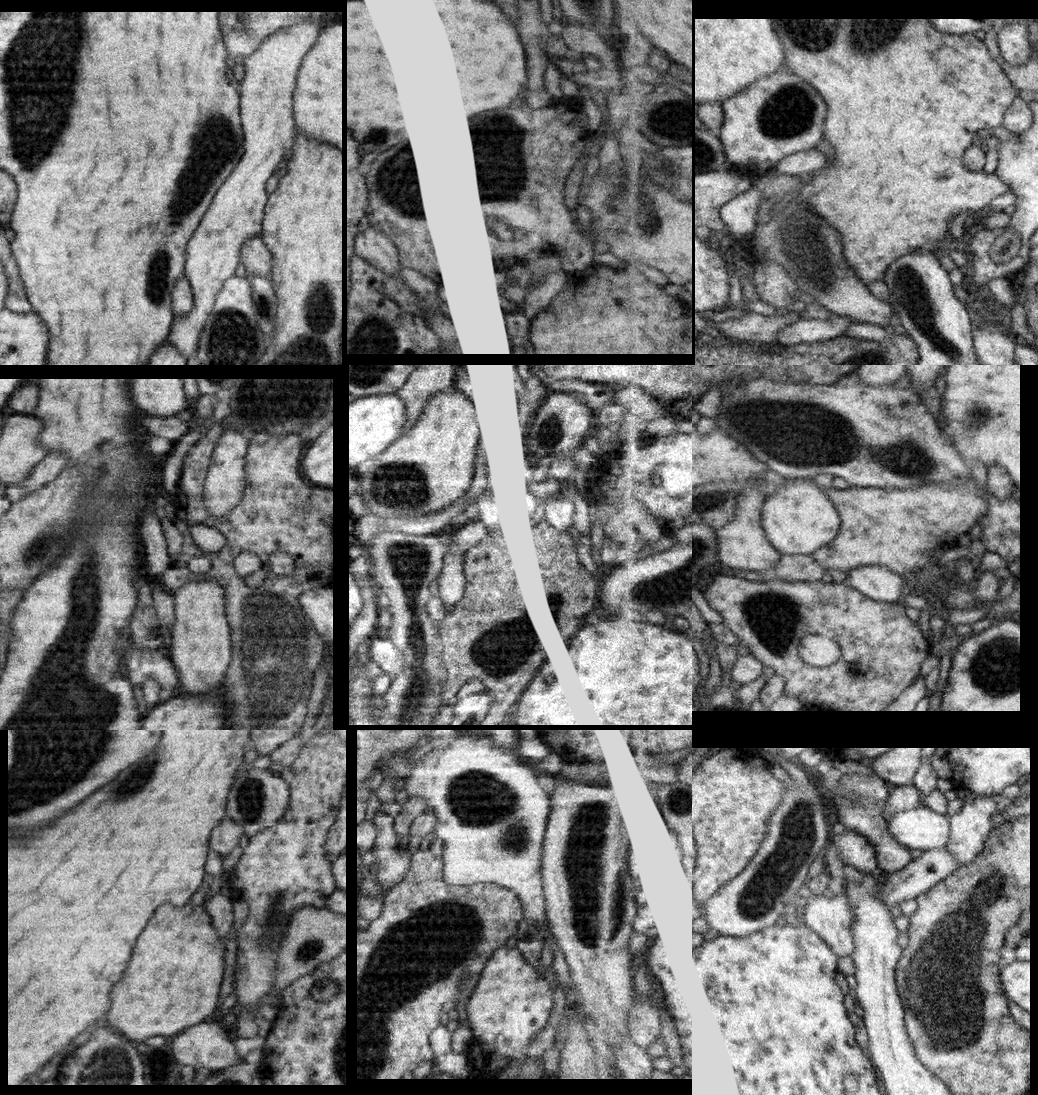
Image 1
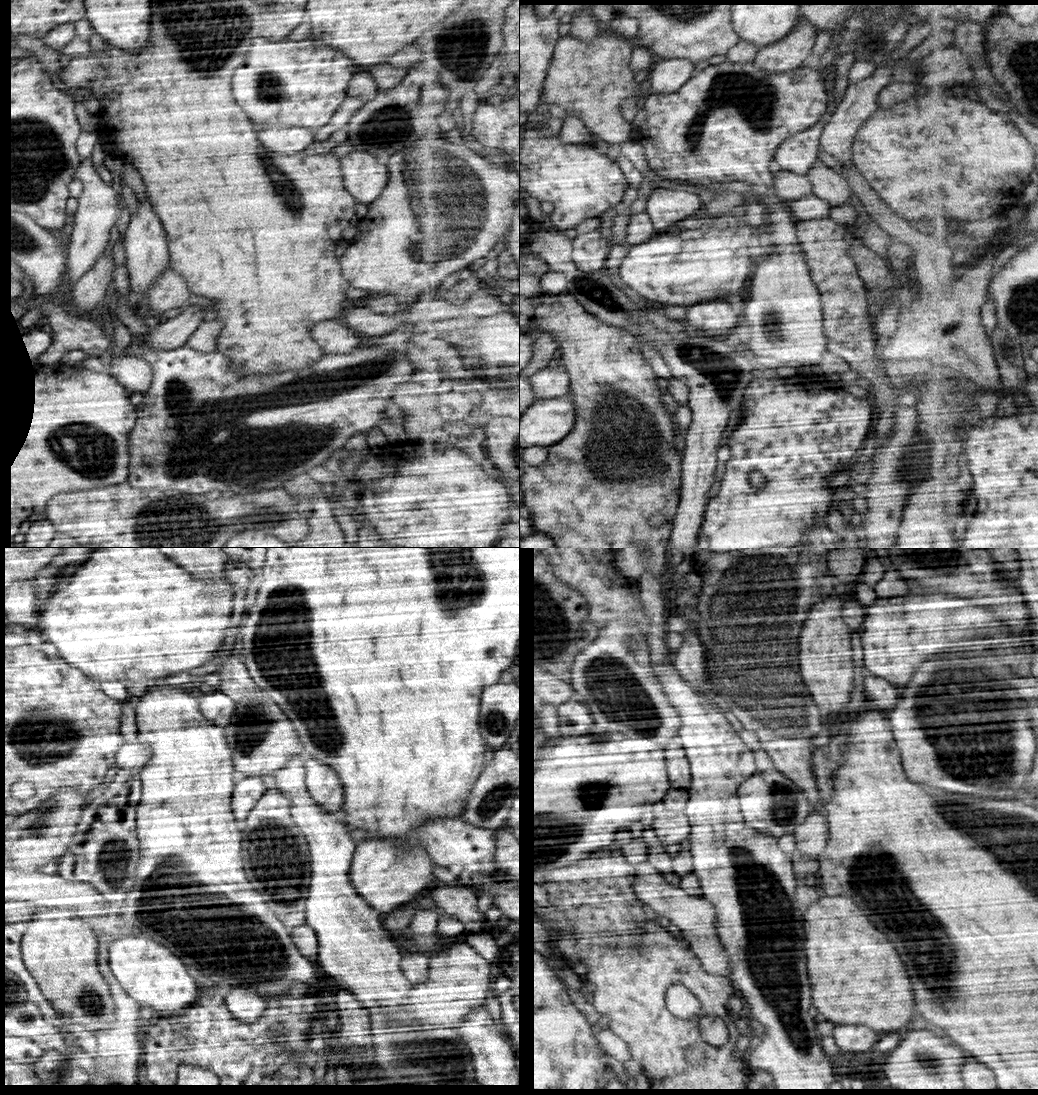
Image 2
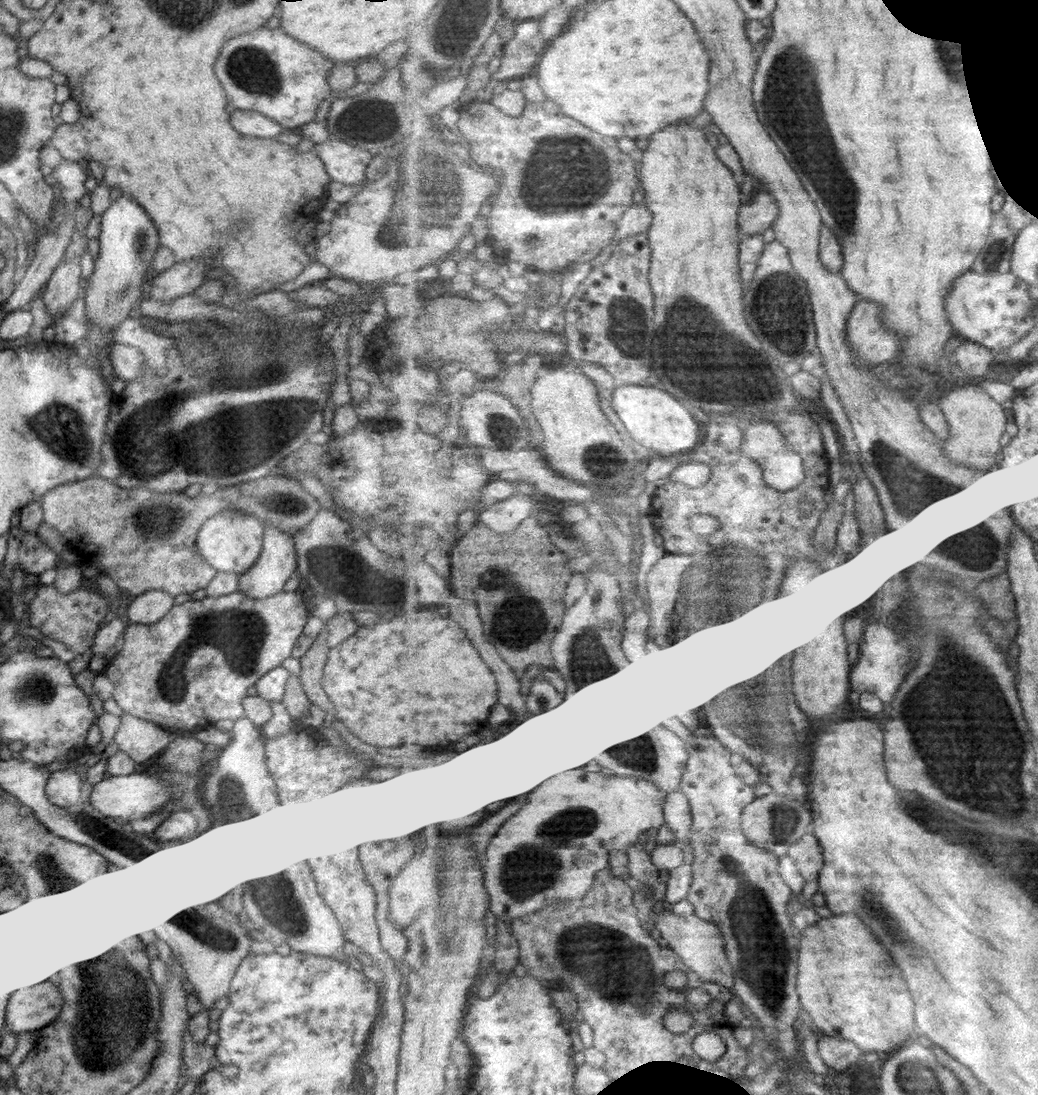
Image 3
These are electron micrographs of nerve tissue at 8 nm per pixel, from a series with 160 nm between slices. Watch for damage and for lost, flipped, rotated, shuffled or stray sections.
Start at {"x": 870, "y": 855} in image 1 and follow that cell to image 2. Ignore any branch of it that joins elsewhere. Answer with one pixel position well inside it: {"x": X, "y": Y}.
{"x": 714, "y": 318}

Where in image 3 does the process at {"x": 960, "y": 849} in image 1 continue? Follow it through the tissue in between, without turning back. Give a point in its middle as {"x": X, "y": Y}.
{"x": 63, "y": 786}

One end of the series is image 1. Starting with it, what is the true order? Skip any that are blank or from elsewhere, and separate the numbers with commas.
1, 3, 2

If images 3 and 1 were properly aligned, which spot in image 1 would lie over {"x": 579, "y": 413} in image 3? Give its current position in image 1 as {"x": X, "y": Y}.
{"x": 431, "y": 429}

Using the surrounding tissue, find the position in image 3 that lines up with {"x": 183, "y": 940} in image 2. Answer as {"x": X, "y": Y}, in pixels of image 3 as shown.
{"x": 692, "y": 390}

